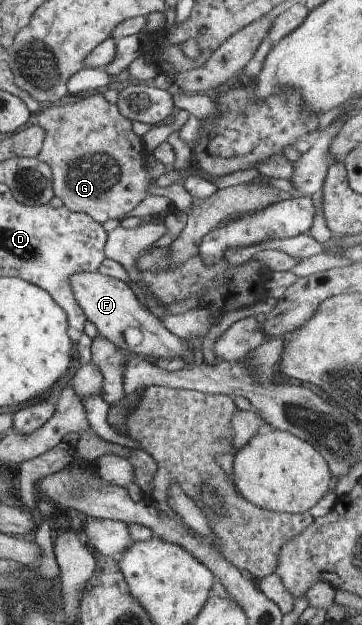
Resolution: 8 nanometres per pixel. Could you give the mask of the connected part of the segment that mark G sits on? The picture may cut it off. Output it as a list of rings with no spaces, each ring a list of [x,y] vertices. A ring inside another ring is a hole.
[[[102,94],[75,99],[73,103],[60,104],[58,107],[43,106],[36,125],[43,129],[43,141],[35,158],[49,165],[53,196],[59,198],[68,211],[85,213],[96,223],[103,224],[133,211],[148,195],[146,186],[153,179],[144,166],[146,150],[142,140],[133,133],[131,121],[123,117],[116,105],[106,101]]]

